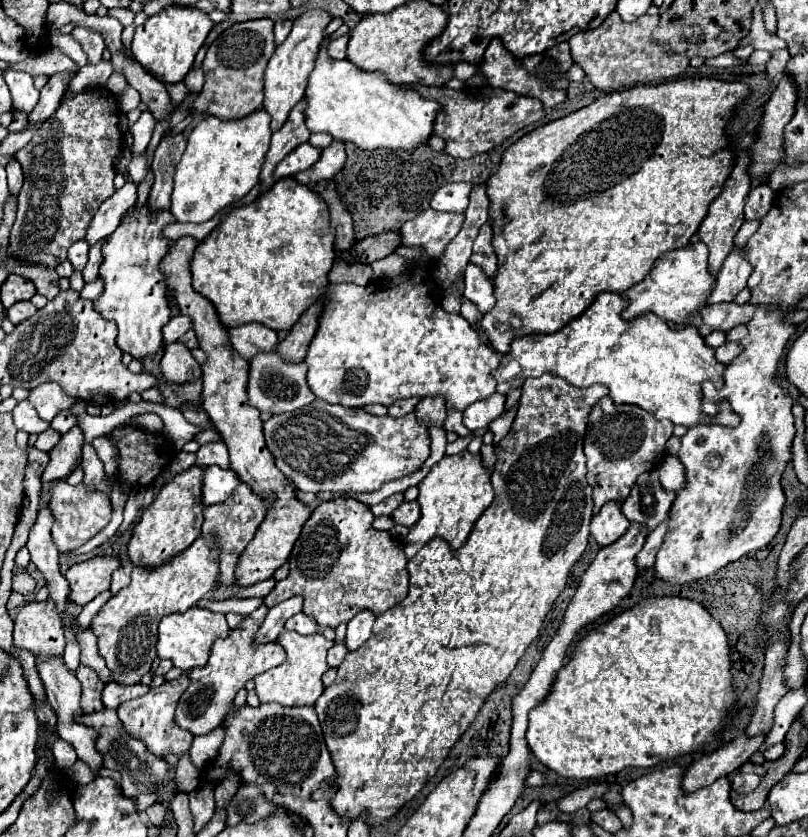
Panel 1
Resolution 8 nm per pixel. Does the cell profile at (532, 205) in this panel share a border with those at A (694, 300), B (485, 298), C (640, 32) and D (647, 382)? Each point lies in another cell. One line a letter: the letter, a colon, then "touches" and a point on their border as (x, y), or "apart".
A: touches (652, 266)
B: touches (492, 295)
C: touches (641, 84)
D: touches (563, 325)

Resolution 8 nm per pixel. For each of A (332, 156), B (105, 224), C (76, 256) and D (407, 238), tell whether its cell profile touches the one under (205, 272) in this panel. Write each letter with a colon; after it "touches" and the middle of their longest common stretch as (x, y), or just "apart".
A: touches (299, 181)
B: apart
C: apart
D: touches (323, 291)

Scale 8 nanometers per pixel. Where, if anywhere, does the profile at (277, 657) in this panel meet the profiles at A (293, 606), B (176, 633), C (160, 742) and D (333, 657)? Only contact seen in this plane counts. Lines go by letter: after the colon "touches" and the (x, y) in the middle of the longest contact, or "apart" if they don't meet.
A: touches (258, 630)
B: touches (210, 651)
C: touches (177, 705)
D: apart

